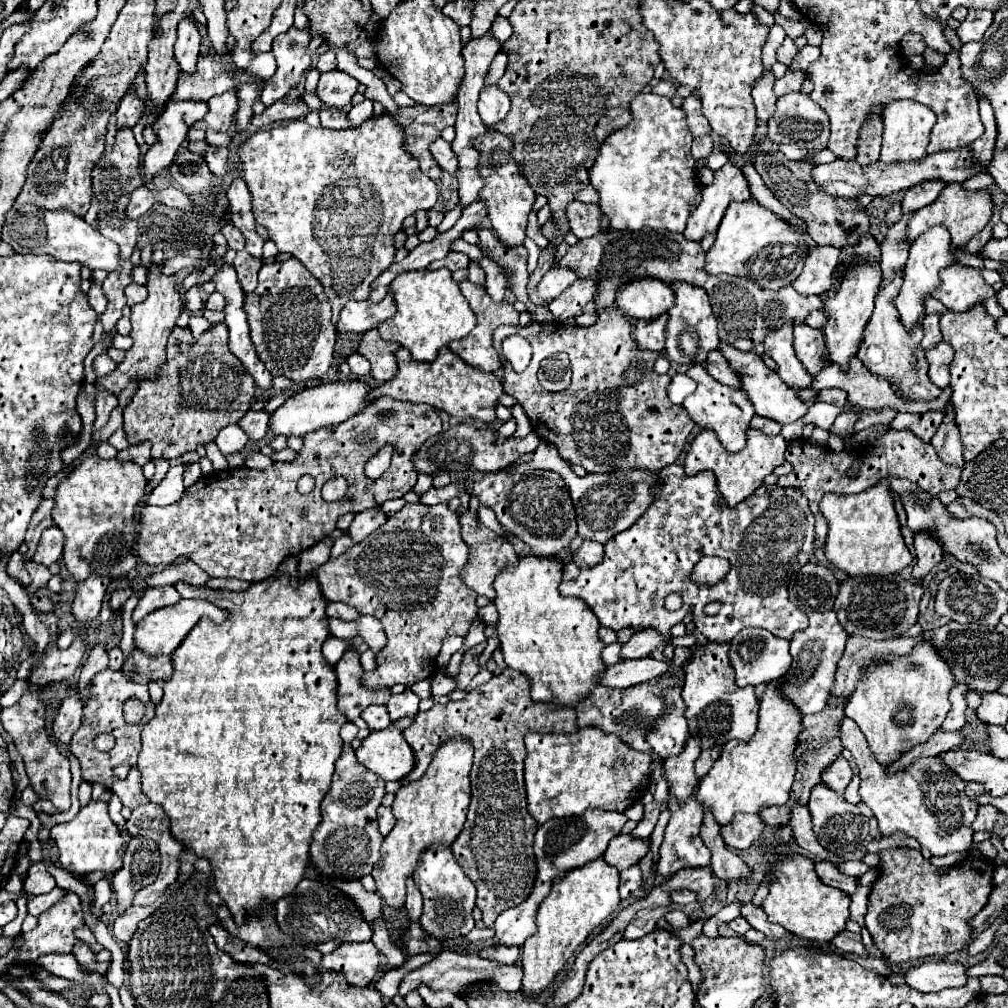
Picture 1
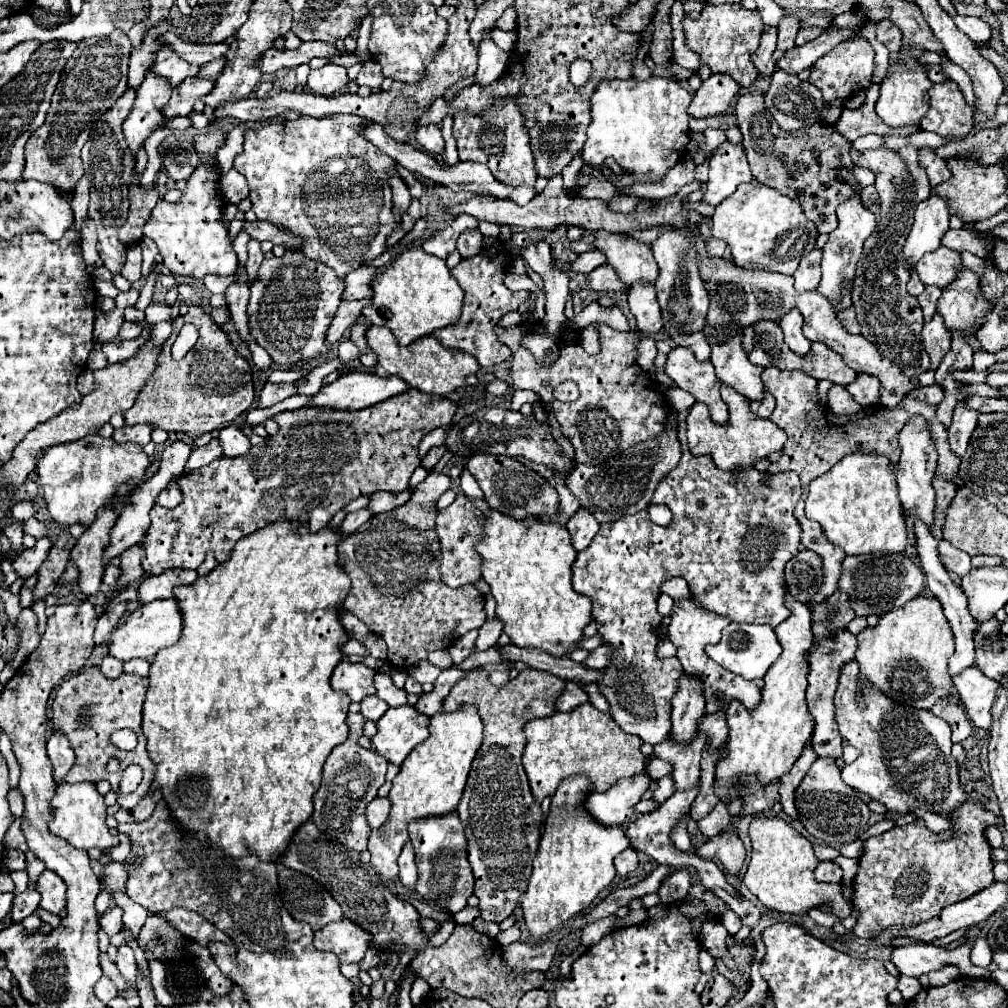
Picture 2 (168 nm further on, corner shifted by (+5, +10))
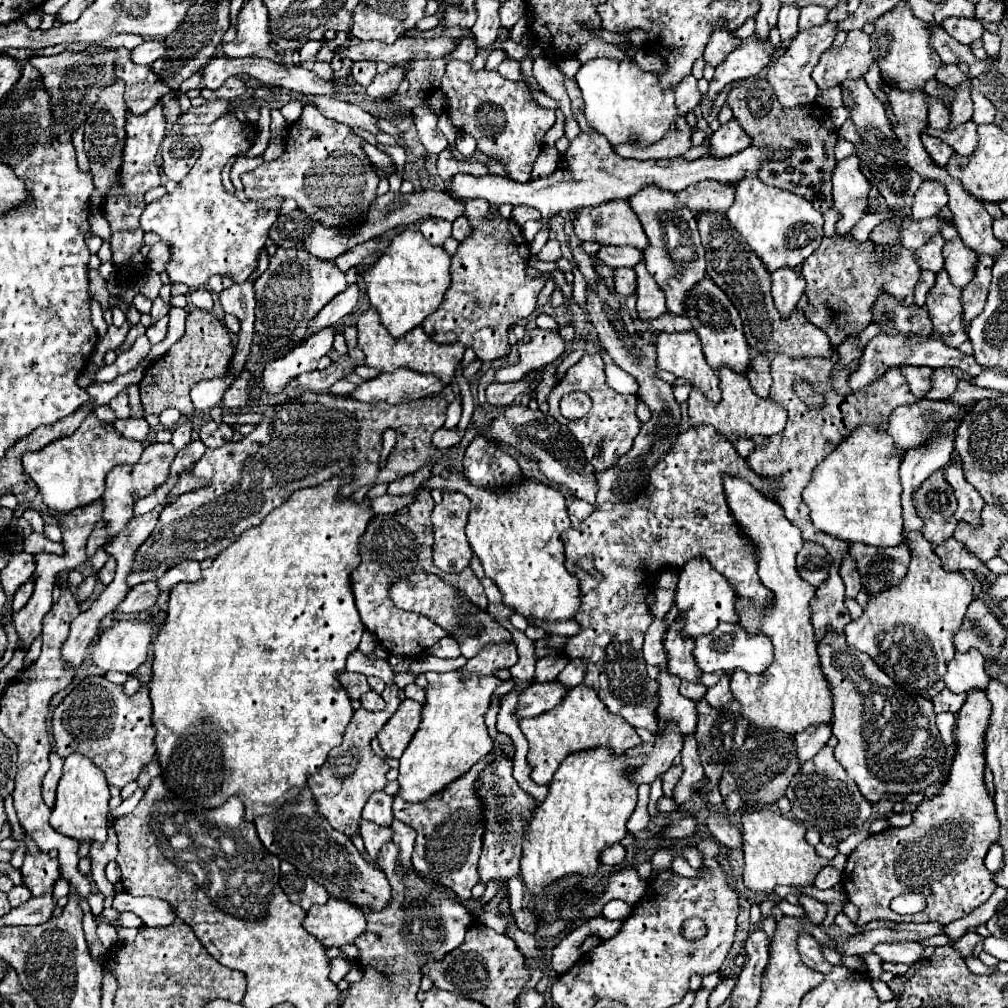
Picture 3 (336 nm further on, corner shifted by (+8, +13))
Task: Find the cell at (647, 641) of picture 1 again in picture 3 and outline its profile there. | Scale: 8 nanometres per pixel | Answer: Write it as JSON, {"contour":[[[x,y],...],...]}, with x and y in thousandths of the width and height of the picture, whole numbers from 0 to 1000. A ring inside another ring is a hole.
{"contour":[[[564,655],[564,659],[557,665],[553,675],[557,679],[563,679],[563,683],[570,683],[570,681],[574,681],[578,677],[580,665],[582,665],[582,659],[578,655]]]}

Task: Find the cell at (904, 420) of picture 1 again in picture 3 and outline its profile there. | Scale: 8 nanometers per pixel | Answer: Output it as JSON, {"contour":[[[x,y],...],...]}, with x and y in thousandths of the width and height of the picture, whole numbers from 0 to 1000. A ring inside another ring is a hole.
{"contour":[[[930,365],[924,373],[924,387],[918,391],[918,395],[920,397],[939,397],[947,389],[949,379],[951,377],[945,371],[939,371],[938,367]]]}

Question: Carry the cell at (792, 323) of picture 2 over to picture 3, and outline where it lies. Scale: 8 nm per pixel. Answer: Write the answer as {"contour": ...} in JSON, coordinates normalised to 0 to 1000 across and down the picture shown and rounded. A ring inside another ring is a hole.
{"contour":[[[775,266],[773,270],[767,270],[765,276],[767,276],[765,290],[769,306],[773,308],[775,313],[785,313],[787,308],[791,306],[793,296],[799,290],[799,278],[791,274],[791,270],[785,266]]]}

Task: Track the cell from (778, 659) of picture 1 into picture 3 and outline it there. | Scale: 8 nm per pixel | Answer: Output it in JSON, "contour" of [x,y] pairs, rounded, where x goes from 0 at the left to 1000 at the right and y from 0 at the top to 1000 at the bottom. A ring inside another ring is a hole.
{"contour":[[[713,619],[713,623],[709,623],[709,627],[689,635],[688,649],[697,667],[739,665],[741,669],[757,669],[769,655],[769,647],[767,647],[767,639],[765,639],[763,631],[759,631],[757,627],[743,629],[733,619]]]}

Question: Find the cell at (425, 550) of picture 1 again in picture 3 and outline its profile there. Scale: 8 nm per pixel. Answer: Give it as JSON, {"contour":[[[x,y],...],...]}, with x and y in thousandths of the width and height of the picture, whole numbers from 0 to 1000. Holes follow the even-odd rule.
{"contour":[[[418,484],[412,496],[398,504],[396,508],[390,510],[376,510],[370,512],[362,530],[356,536],[356,552],[358,560],[348,571],[348,585],[354,597],[354,605],[358,609],[358,615],[362,623],[372,629],[374,637],[386,647],[394,651],[404,651],[404,653],[414,653],[420,651],[430,639],[434,639],[438,633],[443,631],[436,619],[432,619],[426,611],[416,611],[412,607],[398,605],[390,599],[386,593],[386,585],[394,575],[400,575],[408,571],[410,567],[428,567],[434,569],[439,577],[447,579],[451,585],[459,587],[461,593],[475,601],[477,605],[483,603],[483,593],[479,589],[477,577],[471,573],[469,565],[463,563],[463,567],[457,567],[455,571],[443,571],[436,569],[436,565],[430,560],[428,554],[428,542],[430,542],[430,528],[428,528],[428,506],[430,506],[430,494],[426,484]]]}

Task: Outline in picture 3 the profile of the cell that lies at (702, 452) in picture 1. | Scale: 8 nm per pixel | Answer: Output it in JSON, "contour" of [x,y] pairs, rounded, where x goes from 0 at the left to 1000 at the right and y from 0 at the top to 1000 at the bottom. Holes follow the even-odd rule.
{"contour":[[[713,365],[712,369],[715,387],[713,401],[701,399],[697,389],[693,389],[691,385],[688,385],[684,391],[684,397],[682,397],[684,399],[684,419],[688,425],[693,421],[703,421],[711,427],[711,431],[719,433],[721,437],[729,437],[735,433],[741,433],[741,435],[767,433],[767,431],[777,429],[779,417],[781,417],[781,411],[777,409],[777,405],[769,405],[765,397],[753,397],[753,393],[745,389],[745,381],[741,381],[739,373],[733,373],[731,369],[725,369],[723,365]]]}

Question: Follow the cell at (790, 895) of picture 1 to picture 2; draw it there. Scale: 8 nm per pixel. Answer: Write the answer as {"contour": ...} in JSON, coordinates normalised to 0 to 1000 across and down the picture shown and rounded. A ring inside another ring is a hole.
{"contour":[[[748,811],[744,816],[746,846],[738,868],[738,878],[762,900],[774,906],[798,908],[806,900],[819,898],[823,894],[825,906],[833,912],[845,906],[843,896],[835,890],[833,878],[813,876],[808,870],[808,862],[813,856],[806,844],[806,836],[796,830],[784,816],[774,811]]]}

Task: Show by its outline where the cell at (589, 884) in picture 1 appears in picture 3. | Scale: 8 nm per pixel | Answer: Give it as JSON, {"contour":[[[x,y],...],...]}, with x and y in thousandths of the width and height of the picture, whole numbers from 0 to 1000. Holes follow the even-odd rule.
{"contour":[[[590,742],[563,750],[545,778],[543,792],[531,802],[531,812],[525,817],[525,825],[521,829],[519,839],[519,853],[517,853],[517,873],[529,893],[541,891],[541,881],[547,875],[559,873],[561,869],[574,867],[574,869],[592,869],[596,859],[596,843],[602,839],[614,837],[622,829],[622,812],[630,804],[632,796],[632,782],[620,772],[620,762],[628,760],[626,754],[616,750],[608,754],[604,750],[604,742]]]}

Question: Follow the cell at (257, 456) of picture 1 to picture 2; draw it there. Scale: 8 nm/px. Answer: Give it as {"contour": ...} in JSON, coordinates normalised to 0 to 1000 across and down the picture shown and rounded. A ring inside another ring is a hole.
{"contour":[[[230,420],[222,426],[218,426],[218,432],[216,432],[216,438],[220,441],[220,447],[224,453],[238,453],[238,451],[244,451],[248,447],[248,438],[246,434],[240,430],[240,426]]]}

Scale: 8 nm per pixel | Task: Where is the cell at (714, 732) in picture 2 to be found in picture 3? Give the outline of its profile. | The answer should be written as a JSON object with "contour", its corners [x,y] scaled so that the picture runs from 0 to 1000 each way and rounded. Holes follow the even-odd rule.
{"contour":[[[717,671],[707,683],[703,683],[701,685],[701,688],[699,688],[699,694],[703,696],[703,700],[705,702],[717,702],[719,698],[723,698],[725,696],[725,685],[723,685],[723,673],[721,671]]]}

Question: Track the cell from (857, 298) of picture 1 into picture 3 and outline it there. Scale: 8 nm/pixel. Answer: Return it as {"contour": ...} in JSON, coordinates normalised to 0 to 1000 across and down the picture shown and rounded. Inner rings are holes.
{"contour":[[[842,155],[840,159],[830,161],[826,173],[826,206],[834,212],[828,222],[830,234],[838,236],[858,214],[862,187],[864,183],[856,175],[850,155]]]}

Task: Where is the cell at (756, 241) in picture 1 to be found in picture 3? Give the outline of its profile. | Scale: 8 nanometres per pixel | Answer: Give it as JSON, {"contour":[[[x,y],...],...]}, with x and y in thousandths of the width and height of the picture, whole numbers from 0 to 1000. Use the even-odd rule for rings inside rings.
{"contour":[[[741,175],[729,185],[729,200],[719,214],[763,270],[793,264],[816,238],[816,214],[799,196],[761,185],[751,175]]]}

